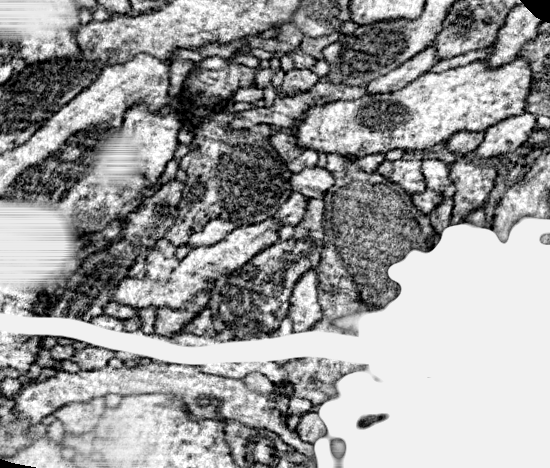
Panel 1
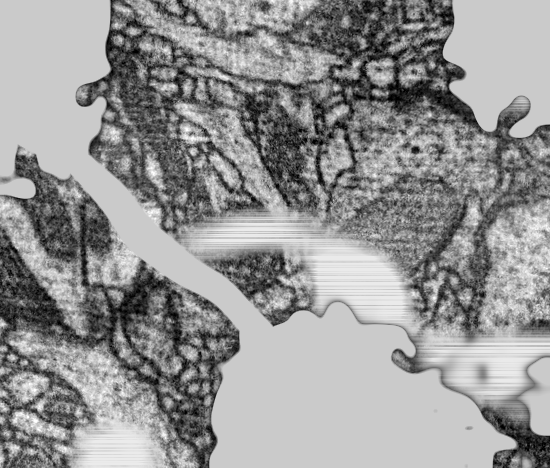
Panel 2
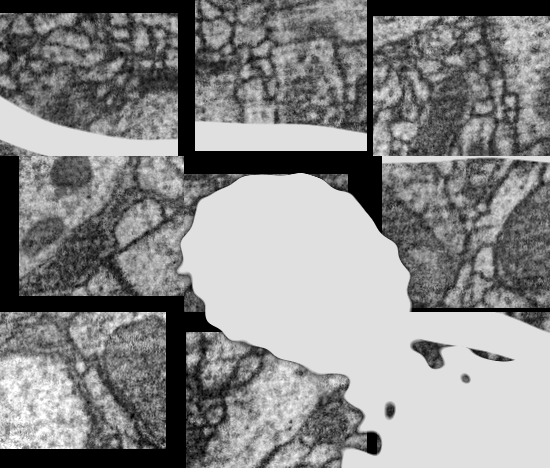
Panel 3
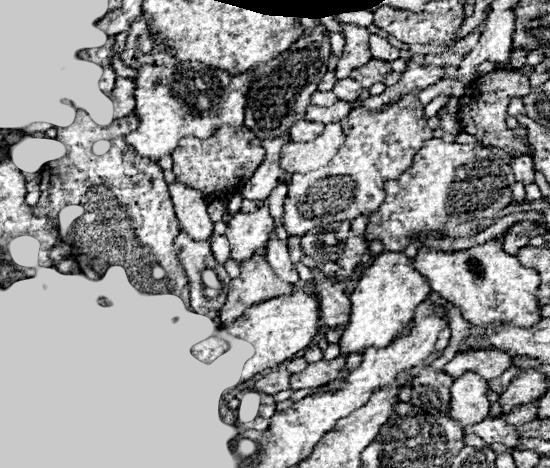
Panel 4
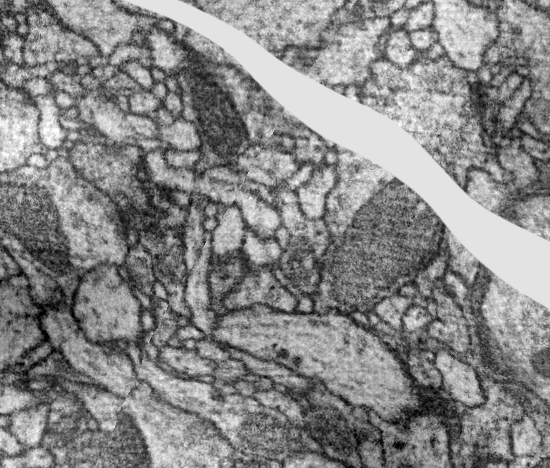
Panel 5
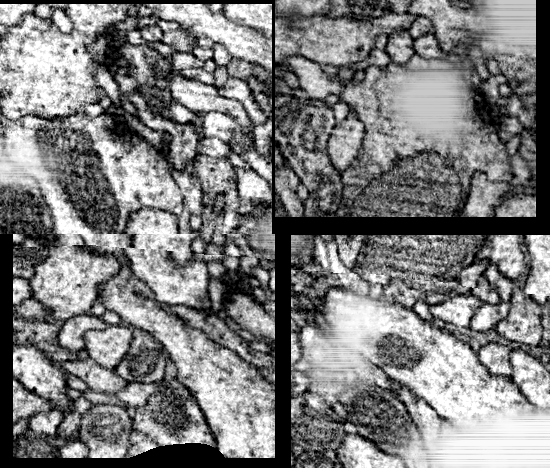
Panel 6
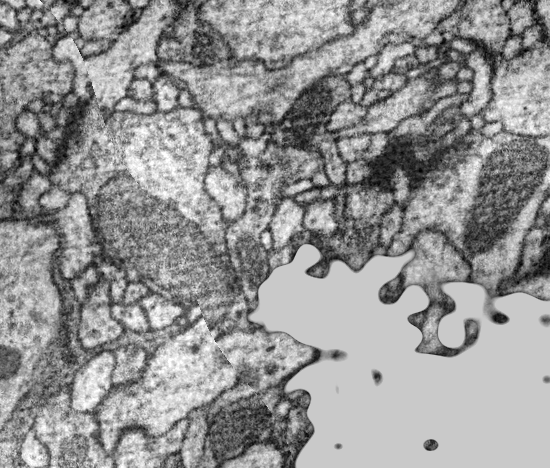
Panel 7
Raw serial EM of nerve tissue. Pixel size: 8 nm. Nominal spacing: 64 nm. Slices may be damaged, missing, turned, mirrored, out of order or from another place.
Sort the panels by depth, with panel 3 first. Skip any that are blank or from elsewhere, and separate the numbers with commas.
3, 2, 1, 6, 7, 5, 4

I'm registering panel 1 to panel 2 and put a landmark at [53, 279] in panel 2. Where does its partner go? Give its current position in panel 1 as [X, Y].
[94, 108]

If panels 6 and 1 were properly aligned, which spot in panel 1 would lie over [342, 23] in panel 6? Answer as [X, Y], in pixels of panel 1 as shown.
[253, 422]

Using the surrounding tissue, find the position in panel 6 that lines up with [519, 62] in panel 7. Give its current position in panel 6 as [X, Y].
[59, 40]

